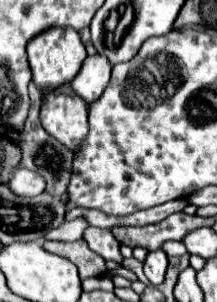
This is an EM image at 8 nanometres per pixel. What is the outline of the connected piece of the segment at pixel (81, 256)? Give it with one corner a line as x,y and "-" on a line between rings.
81,238
81,240
75,240
75,242
51,242
47,240
43,244
43,248
47,252
53,252
53,254
59,254
63,258
69,258
77,268
79,268
79,276
81,280
85,278
91,278
91,276
101,276
105,274
105,260
101,256
97,256
89,246
87,242

